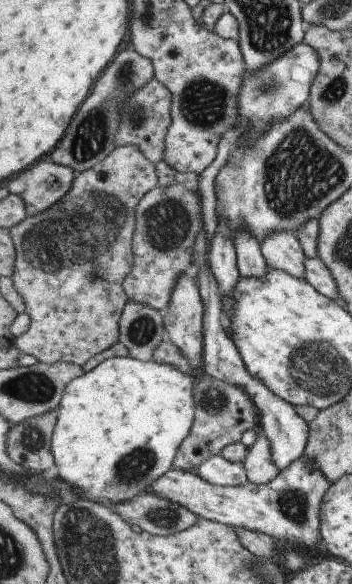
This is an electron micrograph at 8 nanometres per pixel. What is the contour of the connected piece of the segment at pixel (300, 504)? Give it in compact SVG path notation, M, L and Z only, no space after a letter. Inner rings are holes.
M304 454L286 470L281 470L273 481L261 485L247 482L242 486L218 486L204 480L196 471L171 468L150 487L149 494L178 503L201 519L221 522L234 528L239 526L257 530L275 538L280 544L304 549L317 545L322 537L322 503L330 484L323 470Z

